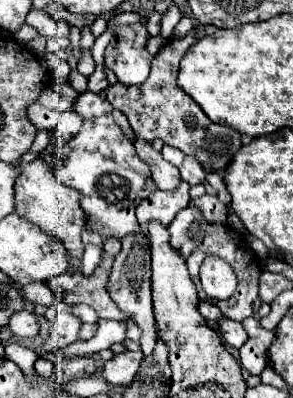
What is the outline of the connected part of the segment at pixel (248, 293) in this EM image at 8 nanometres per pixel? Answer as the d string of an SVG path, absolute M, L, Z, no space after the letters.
M211 224L211 226L207 228L207 234L205 234L203 244L187 258L189 274L191 274L191 280L193 280L195 286L197 286L197 292L199 292L199 298L201 298L201 300L209 300L209 298L205 296L205 292L201 290L201 284L199 284L199 268L201 268L201 264L203 264L203 260L205 260L207 256L217 256L217 258L225 260L229 266L233 266L233 272L235 272L235 276L237 276L237 290L235 290L235 294L233 294L231 298L223 300L223 302L219 302L219 300L211 300L211 302L213 302L215 306L219 306L219 310L221 310L225 316L229 316L229 318L233 318L233 320L239 320L239 322L245 320L247 316L253 314L251 304L253 304L253 302L257 300L257 296L259 296L259 274L261 274L261 264L259 264L259 260L255 258L255 254L253 254L251 248L247 246L247 242L245 242L233 228L229 228L229 226L225 226L225 224Z

